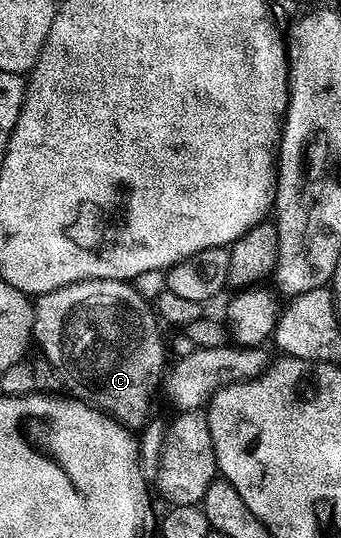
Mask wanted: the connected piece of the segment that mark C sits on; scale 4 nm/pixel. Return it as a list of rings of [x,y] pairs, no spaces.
[[[77,281],[76,283],[72,283],[71,285],[65,285],[64,287],[60,287],[56,291],[52,291],[51,293],[43,293],[41,296],[37,298],[37,300],[34,301],[34,336],[33,340],[36,342],[36,345],[39,345],[39,349],[41,351],[41,354],[47,359],[51,361],[51,363],[54,365],[54,368],[56,370],[61,371],[63,374],[71,373],[72,376],[74,376],[74,381],[78,385],[83,385],[84,388],[87,389],[90,394],[88,394],[89,400],[93,402],[93,404],[97,405],[99,409],[107,412],[110,414],[111,417],[118,418],[119,421],[122,422],[123,425],[129,427],[131,430],[138,431],[145,426],[147,420],[148,420],[148,414],[146,412],[150,409],[150,389],[154,389],[157,387],[159,388],[160,385],[160,378],[163,376],[164,373],[164,366],[167,364],[166,357],[168,358],[168,349],[167,346],[164,344],[164,337],[162,341],[162,333],[160,330],[158,330],[158,325],[160,326],[159,318],[156,316],[155,310],[152,308],[151,302],[148,302],[144,300],[141,295],[135,291],[133,284],[124,282],[124,281]]]

